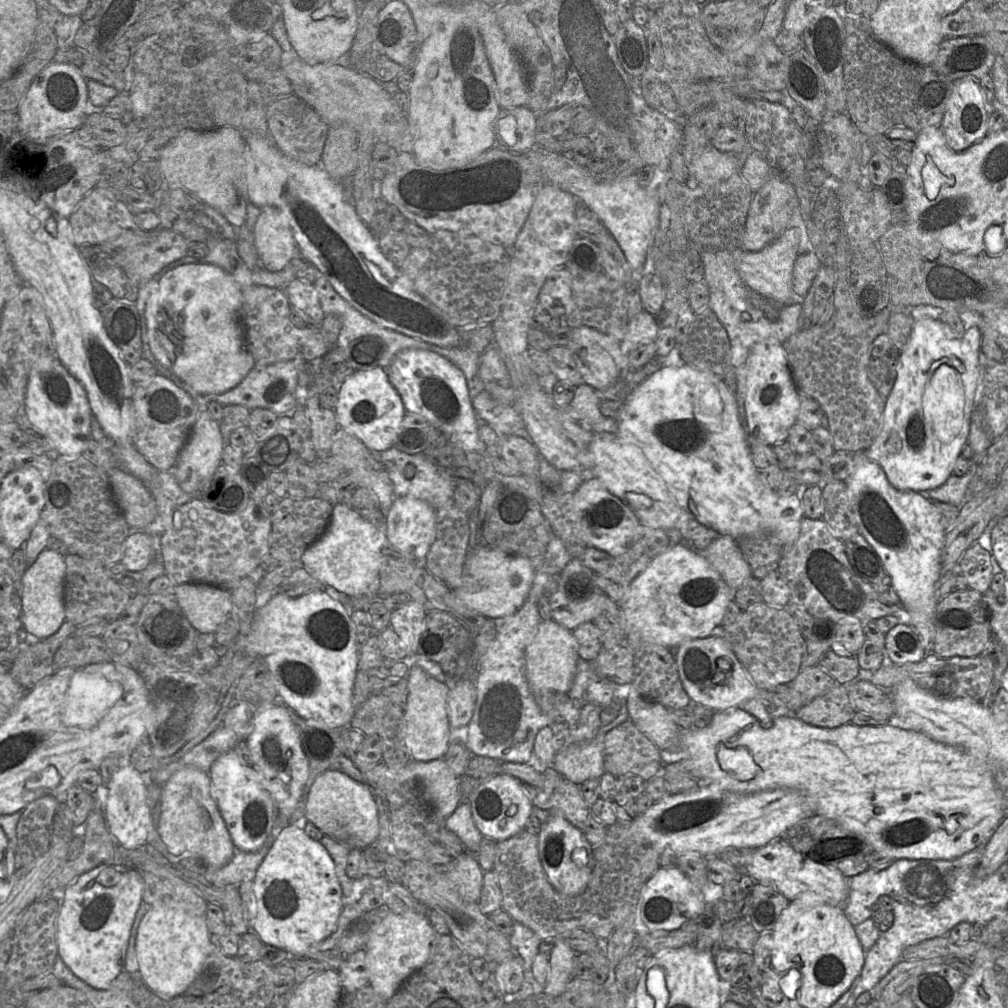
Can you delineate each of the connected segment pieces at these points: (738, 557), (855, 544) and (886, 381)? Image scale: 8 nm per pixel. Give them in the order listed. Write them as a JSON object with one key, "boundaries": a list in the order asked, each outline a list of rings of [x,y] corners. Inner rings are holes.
{"boundaries":[[[[719,535],[703,552],[731,589],[736,590],[746,579],[752,577],[751,568],[735,538]]],[[[860,533],[843,541],[843,543],[848,561],[859,577],[868,582],[879,593],[892,589],[891,578],[879,555]]],[[[885,333],[875,338],[869,346],[868,377],[884,400],[889,396],[896,380],[899,353]]]]}

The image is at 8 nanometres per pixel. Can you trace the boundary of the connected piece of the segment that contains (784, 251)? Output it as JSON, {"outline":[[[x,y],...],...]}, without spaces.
{"outline":[[[788,226],[787,229],[772,243],[760,251],[736,250],[735,266],[744,283],[753,291],[773,299],[781,304],[798,303],[801,299],[793,293],[793,269],[799,256],[801,229]]]}

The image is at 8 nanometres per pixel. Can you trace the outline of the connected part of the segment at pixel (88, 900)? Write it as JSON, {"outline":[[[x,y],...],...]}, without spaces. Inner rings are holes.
{"outline":[[[101,864],[81,874],[61,890],[61,904],[57,917],[58,956],[78,978],[93,988],[108,989],[124,970],[131,929],[143,899],[143,890],[141,872],[116,864]]]}

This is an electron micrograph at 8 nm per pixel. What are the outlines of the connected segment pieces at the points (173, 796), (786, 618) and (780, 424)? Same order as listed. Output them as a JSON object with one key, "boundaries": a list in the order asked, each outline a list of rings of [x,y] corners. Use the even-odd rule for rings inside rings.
{"boundaries":[[[[183,767],[163,784],[159,799],[157,832],[166,849],[177,857],[198,857],[208,869],[226,865],[236,848],[211,794],[208,773],[195,767]]],[[[764,602],[755,603],[745,610],[741,610],[731,626],[725,629],[718,626],[713,630],[713,634],[725,637],[733,653],[760,690],[772,691],[778,685],[791,683],[802,670],[801,662],[806,642],[798,623],[787,608],[774,608]]],[[[767,340],[756,343],[746,368],[744,411],[750,437],[768,446],[786,441],[790,428],[797,422],[799,391],[793,381],[783,344]]]]}

